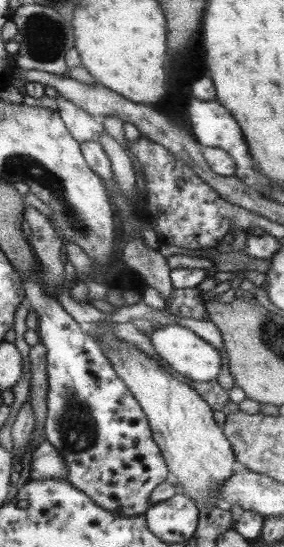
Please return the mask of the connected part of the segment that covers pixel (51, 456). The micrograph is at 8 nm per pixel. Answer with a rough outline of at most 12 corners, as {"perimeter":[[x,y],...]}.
{"perimeter":[[42,440],[25,463],[22,481],[66,479],[64,459]]}

